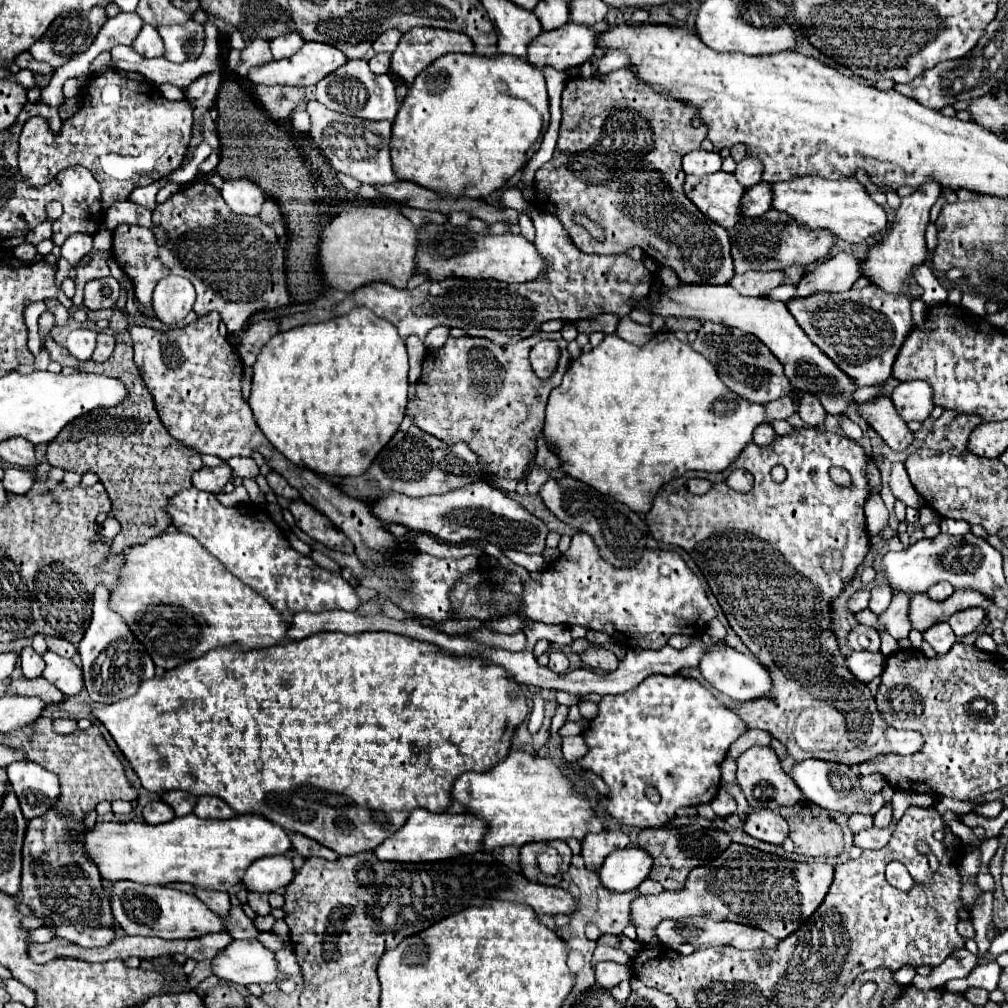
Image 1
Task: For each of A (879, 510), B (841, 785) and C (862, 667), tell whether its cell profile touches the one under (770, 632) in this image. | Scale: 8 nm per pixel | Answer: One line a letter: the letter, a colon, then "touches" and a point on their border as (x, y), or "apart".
A: touches (865, 515)
B: touches (825, 760)
C: touches (852, 673)

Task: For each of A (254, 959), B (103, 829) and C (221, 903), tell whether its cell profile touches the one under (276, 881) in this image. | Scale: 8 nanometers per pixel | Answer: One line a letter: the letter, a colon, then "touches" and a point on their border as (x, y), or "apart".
A: apart
B: touches (261, 857)
C: apart

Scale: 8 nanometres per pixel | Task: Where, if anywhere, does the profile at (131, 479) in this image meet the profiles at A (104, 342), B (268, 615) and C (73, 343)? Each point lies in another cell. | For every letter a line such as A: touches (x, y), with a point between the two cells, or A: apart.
A: touches (107, 359)
B: touches (145, 541)
C: touches (75, 358)

